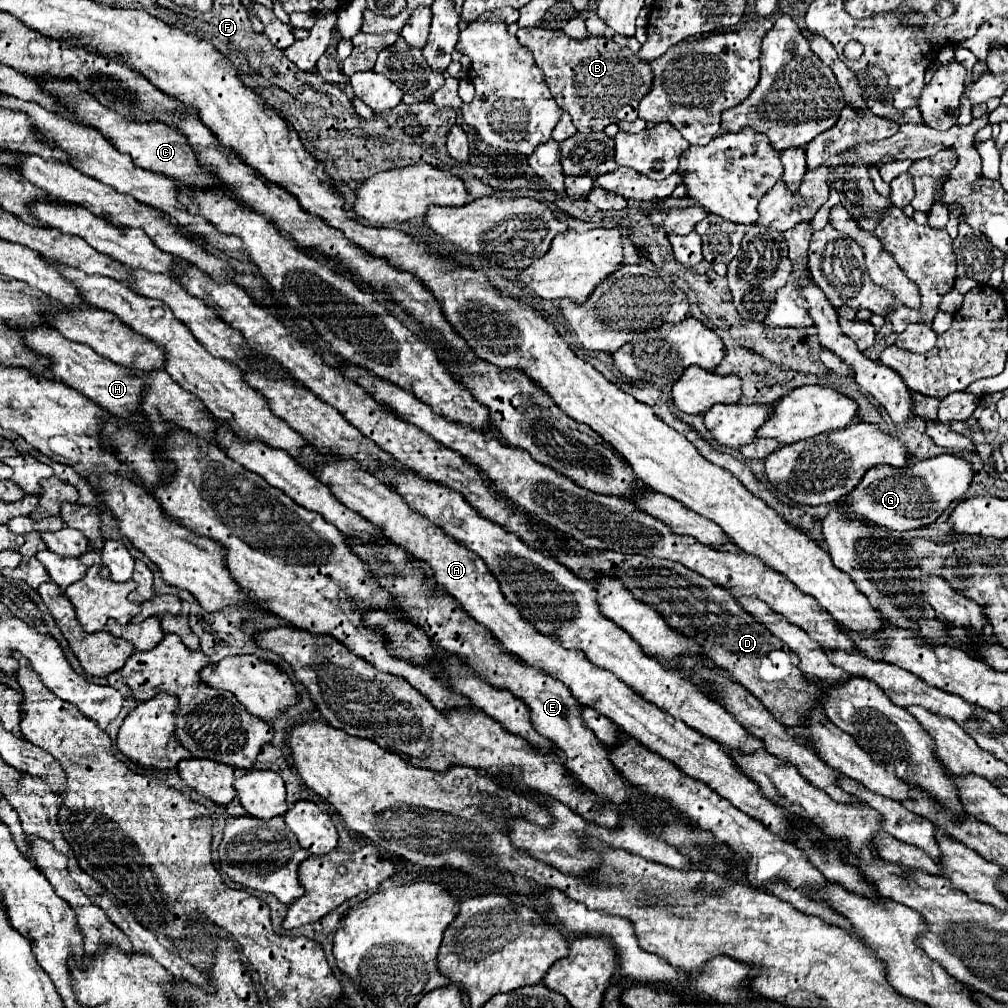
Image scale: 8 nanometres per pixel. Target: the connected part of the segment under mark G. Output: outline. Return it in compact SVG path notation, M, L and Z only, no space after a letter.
M939 455L901 469L877 465L869 469L861 483L849 493L849 505L853 507L855 515L859 519L865 517L867 523L883 525L893 531L919 529L937 521L937 517L941 517L945 509L967 491L971 479L971 463L955 455Z

